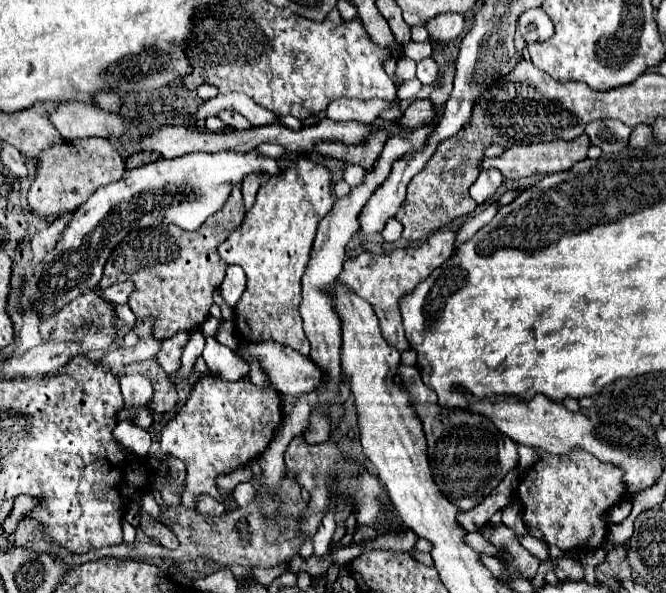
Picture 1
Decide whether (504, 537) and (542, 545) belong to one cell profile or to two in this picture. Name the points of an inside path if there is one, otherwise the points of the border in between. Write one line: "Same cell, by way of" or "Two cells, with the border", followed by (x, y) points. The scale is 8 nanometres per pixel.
Two cells, with the border (521, 537), (522, 546), (524, 546), (524, 548), (526, 548), (526, 550), (528, 550), (530, 554), (536, 556), (538, 560), (542, 561)

